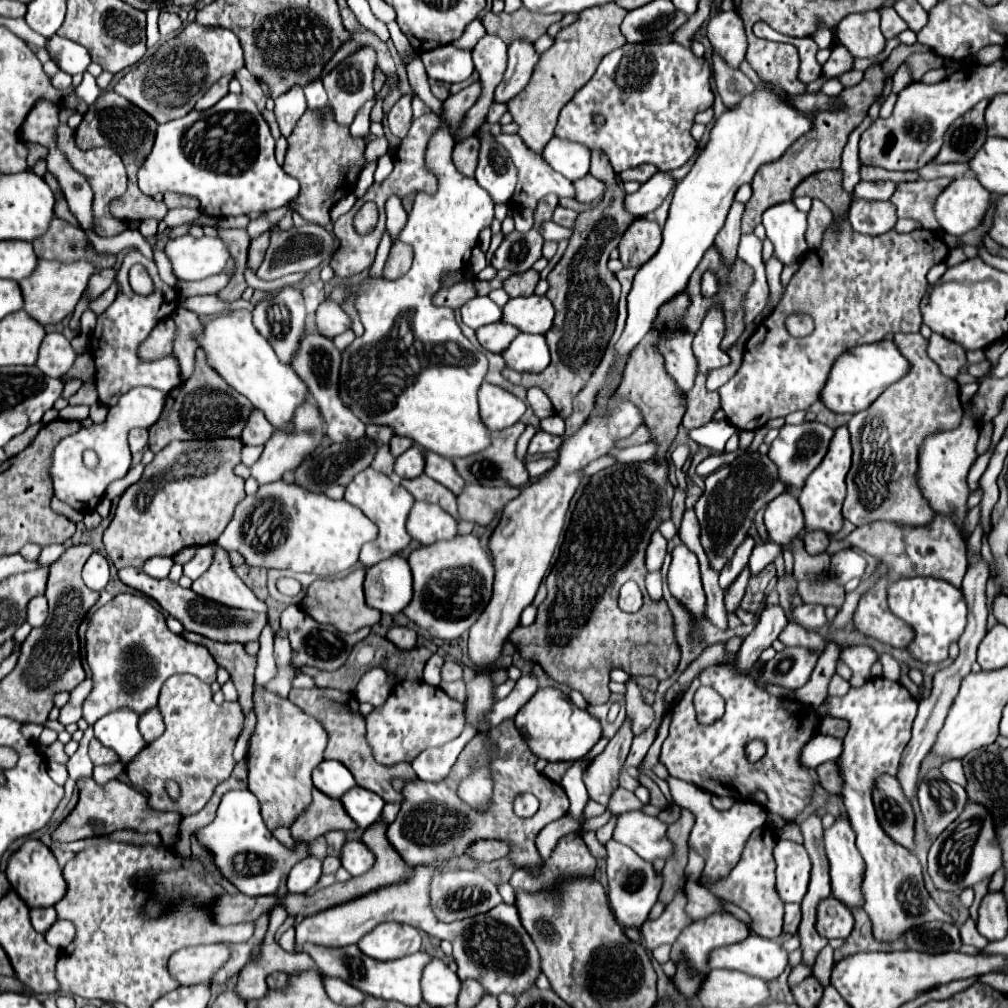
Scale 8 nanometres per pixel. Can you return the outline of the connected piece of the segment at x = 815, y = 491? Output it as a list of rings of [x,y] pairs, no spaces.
[[[840,427],[834,433],[834,439],[830,443],[830,449],[826,453],[826,459],[818,465],[818,469],[814,473],[810,473],[810,477],[806,479],[802,491],[800,491],[800,507],[804,511],[804,519],[806,519],[806,527],[812,529],[824,529],[828,535],[834,535],[842,529],[842,503],[846,497],[846,473],[850,469],[850,457],[852,457],[852,447],[850,447],[850,437],[848,437],[848,429]]]

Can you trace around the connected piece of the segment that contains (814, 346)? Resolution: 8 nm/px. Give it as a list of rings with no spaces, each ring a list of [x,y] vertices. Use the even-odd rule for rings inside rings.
[[[846,217],[842,219],[842,229],[838,235],[830,227],[824,233],[824,243],[818,249],[808,251],[802,259],[802,265],[790,279],[788,291],[784,293],[780,305],[756,327],[754,335],[748,339],[738,373],[718,389],[726,419],[742,431],[756,431],[764,427],[768,419],[786,417],[792,411],[808,409],[814,401],[820,399],[830,369],[842,353],[864,343],[880,341],[886,333],[916,333],[922,325],[920,301],[928,289],[926,273],[944,261],[946,255],[948,247],[942,237],[928,229],[916,229],[906,235],[888,231],[884,235],[870,237],[854,233]],[[788,313],[810,313],[816,321],[814,333],[804,339],[790,337],[784,327]]]

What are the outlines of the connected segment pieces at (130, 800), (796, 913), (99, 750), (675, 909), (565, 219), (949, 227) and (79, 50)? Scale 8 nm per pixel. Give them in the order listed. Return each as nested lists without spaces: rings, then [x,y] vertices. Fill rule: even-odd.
[[[80,777],[78,787],[80,787],[80,801],[76,809],[70,813],[70,817],[66,817],[62,825],[52,833],[54,841],[68,843],[84,837],[94,837],[94,835],[110,835],[116,829],[138,829],[138,831],[158,831],[166,845],[175,843],[174,839],[182,821],[180,813],[152,809],[148,805],[148,799],[140,791],[136,791],[134,787],[118,779],[112,779],[106,785],[98,785],[92,777]]]
[[[788,903],[786,905],[786,913],[784,913],[784,931],[786,933],[796,933],[798,925],[802,919],[802,911],[798,903]]]
[[[98,739],[90,741],[90,757],[92,757],[94,765],[106,765],[106,763],[118,761],[118,755],[114,755],[114,751],[104,747]]]
[[[678,889],[674,899],[666,905],[664,913],[658,919],[646,919],[640,927],[640,935],[650,951],[654,951],[660,945],[672,945],[682,929],[686,929],[692,923],[692,917],[686,913],[688,895],[686,889]]]
[[[556,207],[554,209],[554,215],[552,215],[552,221],[562,225],[562,227],[572,227],[574,225],[574,219],[576,219],[576,213],[570,211],[570,209],[564,209],[564,207]]]
[[[974,177],[954,179],[934,201],[934,213],[940,227],[956,237],[976,229],[990,207],[990,191]]]
[[[54,35],[54,37],[48,39],[48,53],[52,55],[54,63],[62,71],[66,71],[68,75],[84,73],[88,69],[88,65],[92,63],[90,53],[82,45],[74,43],[70,39],[58,37],[58,35]]]

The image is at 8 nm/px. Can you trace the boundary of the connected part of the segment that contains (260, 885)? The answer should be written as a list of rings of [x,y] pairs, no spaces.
[[[238,789],[238,791],[228,791],[218,807],[216,819],[200,829],[198,839],[202,845],[206,845],[214,853],[214,863],[222,871],[222,875],[238,887],[244,895],[274,895],[280,889],[280,881],[288,877],[292,867],[300,863],[302,859],[310,857],[310,843],[296,839],[294,847],[286,847],[280,843],[270,829],[266,829],[262,817],[260,817],[260,807],[258,799],[254,793],[248,789]]]

